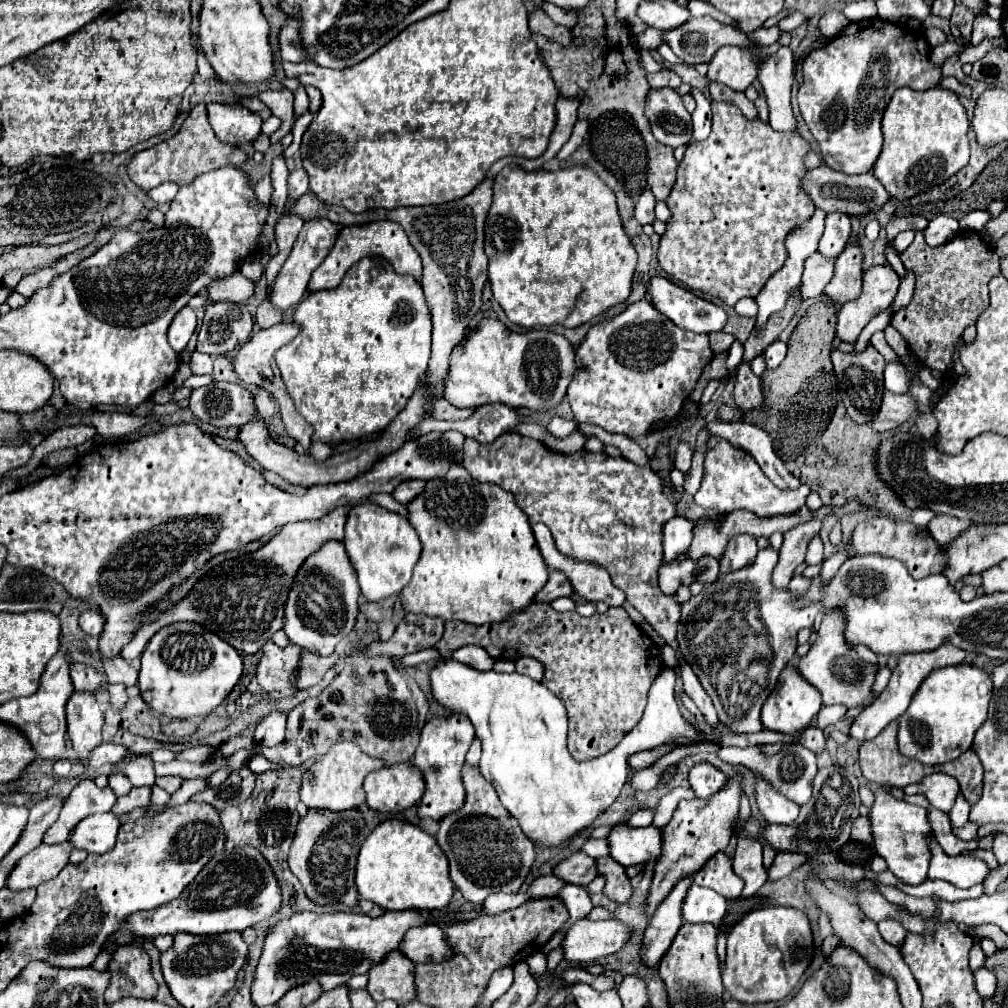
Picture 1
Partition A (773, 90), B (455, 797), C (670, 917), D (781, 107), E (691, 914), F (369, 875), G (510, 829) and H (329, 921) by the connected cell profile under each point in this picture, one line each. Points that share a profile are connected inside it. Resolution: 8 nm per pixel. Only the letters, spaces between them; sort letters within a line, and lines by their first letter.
A D
B
C
E
F
G
H

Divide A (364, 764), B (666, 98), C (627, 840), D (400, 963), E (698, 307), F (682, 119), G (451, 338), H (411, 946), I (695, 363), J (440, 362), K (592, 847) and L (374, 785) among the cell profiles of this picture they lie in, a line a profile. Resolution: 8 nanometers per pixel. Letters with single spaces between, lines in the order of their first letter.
A
B F
C
D
E
G J
H
I
K
L

